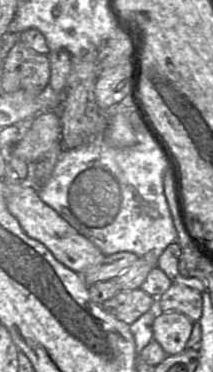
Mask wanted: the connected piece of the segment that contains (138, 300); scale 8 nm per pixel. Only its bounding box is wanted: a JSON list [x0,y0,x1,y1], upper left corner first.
[101,288,157,326]

